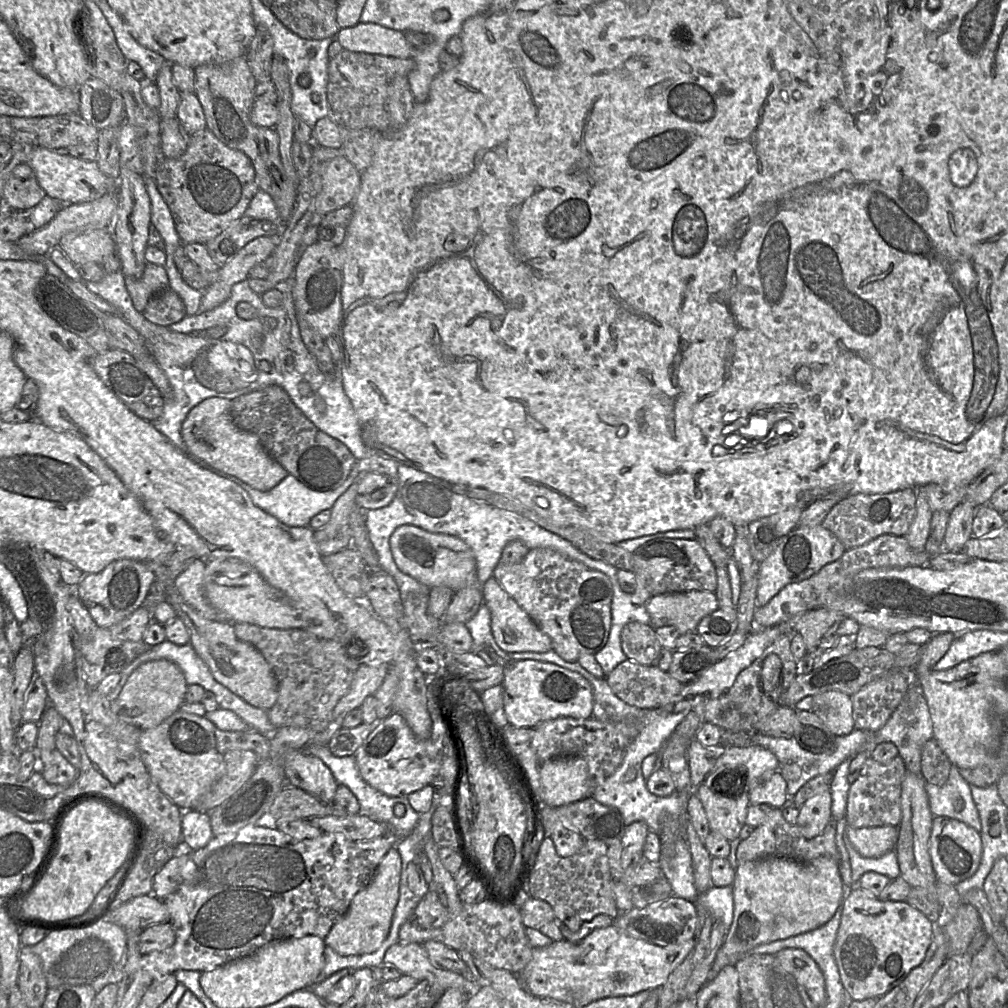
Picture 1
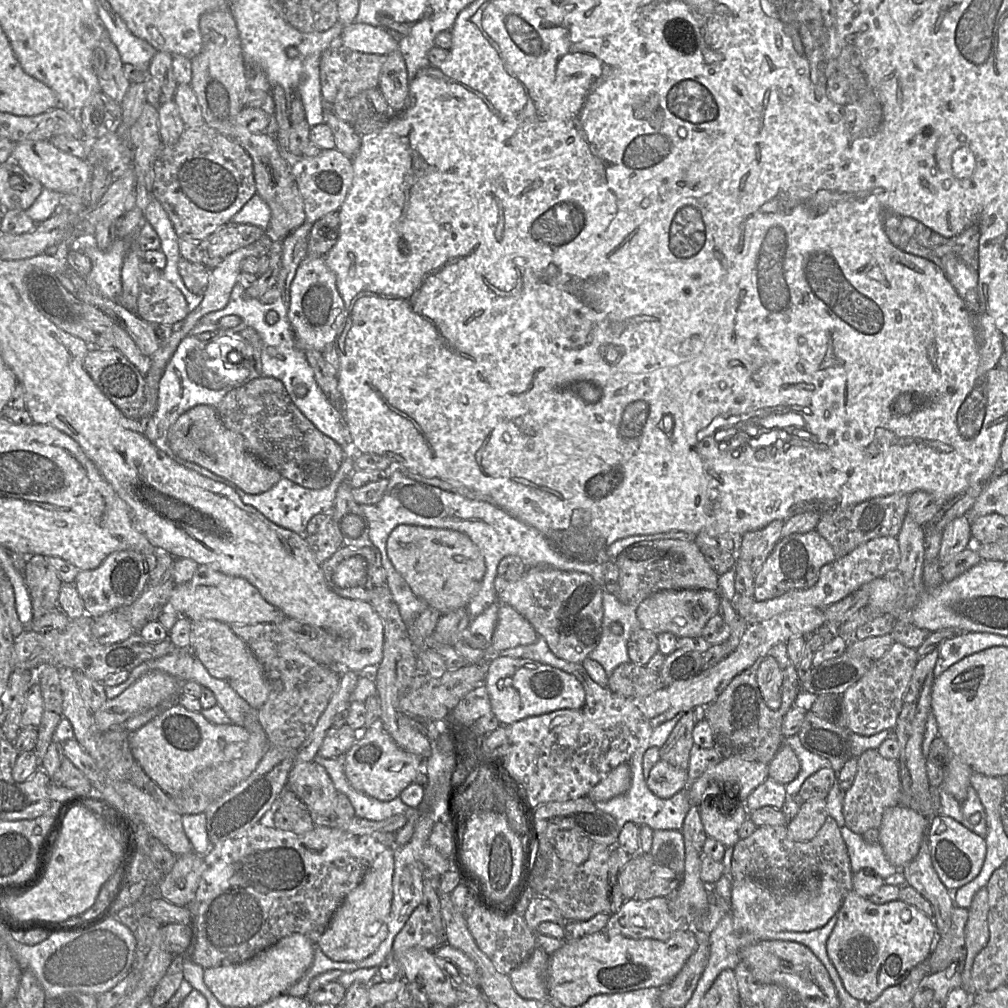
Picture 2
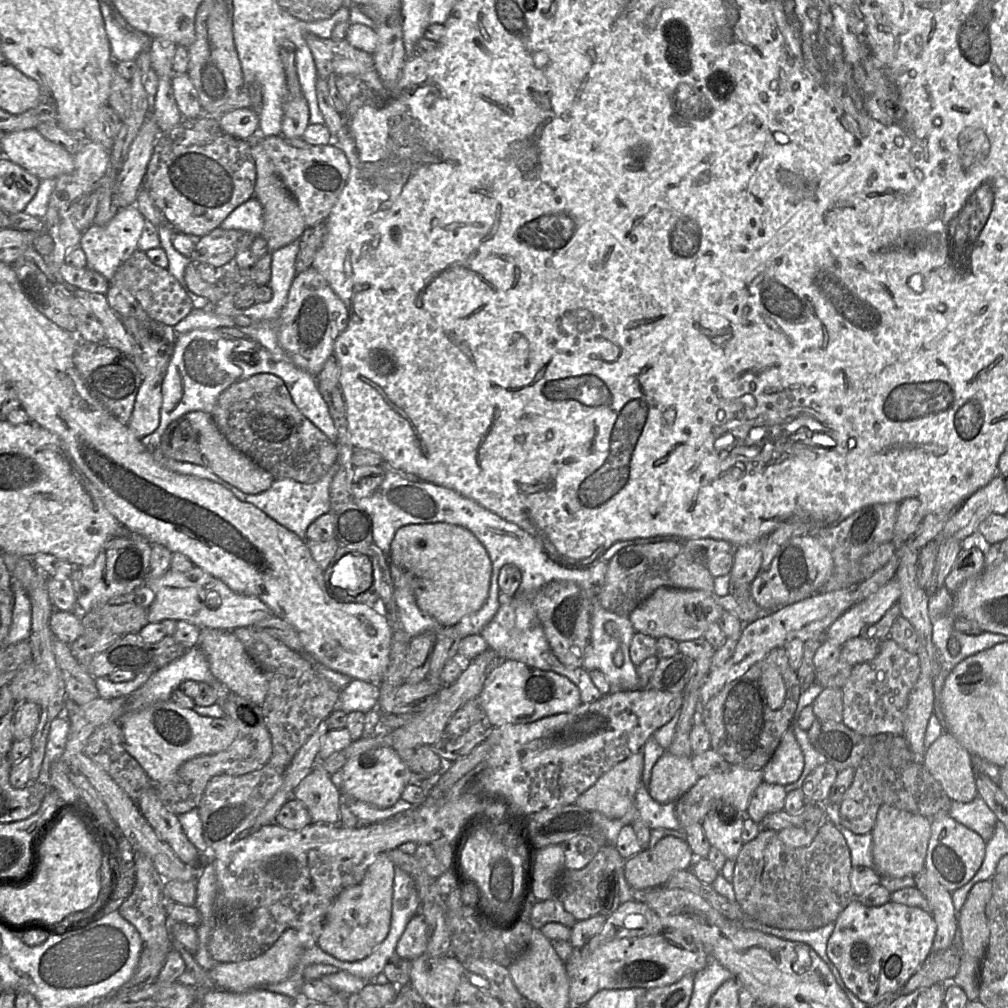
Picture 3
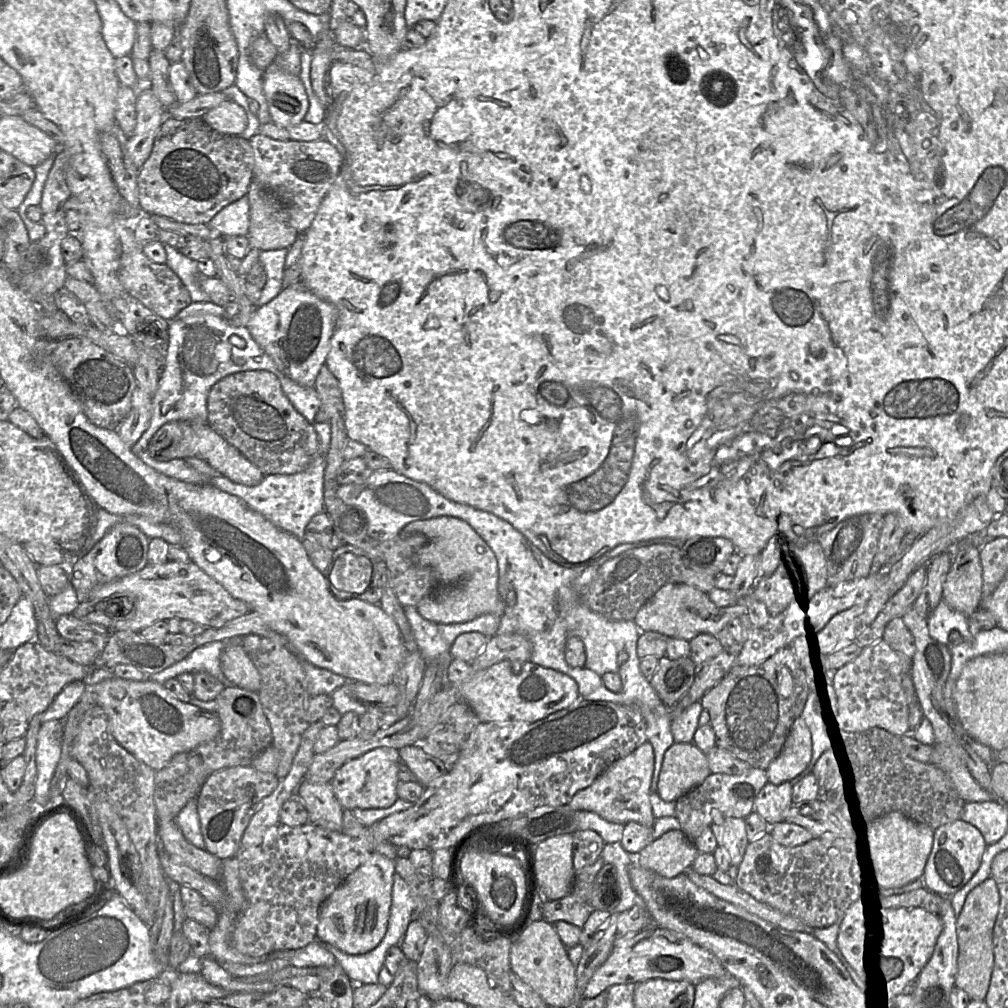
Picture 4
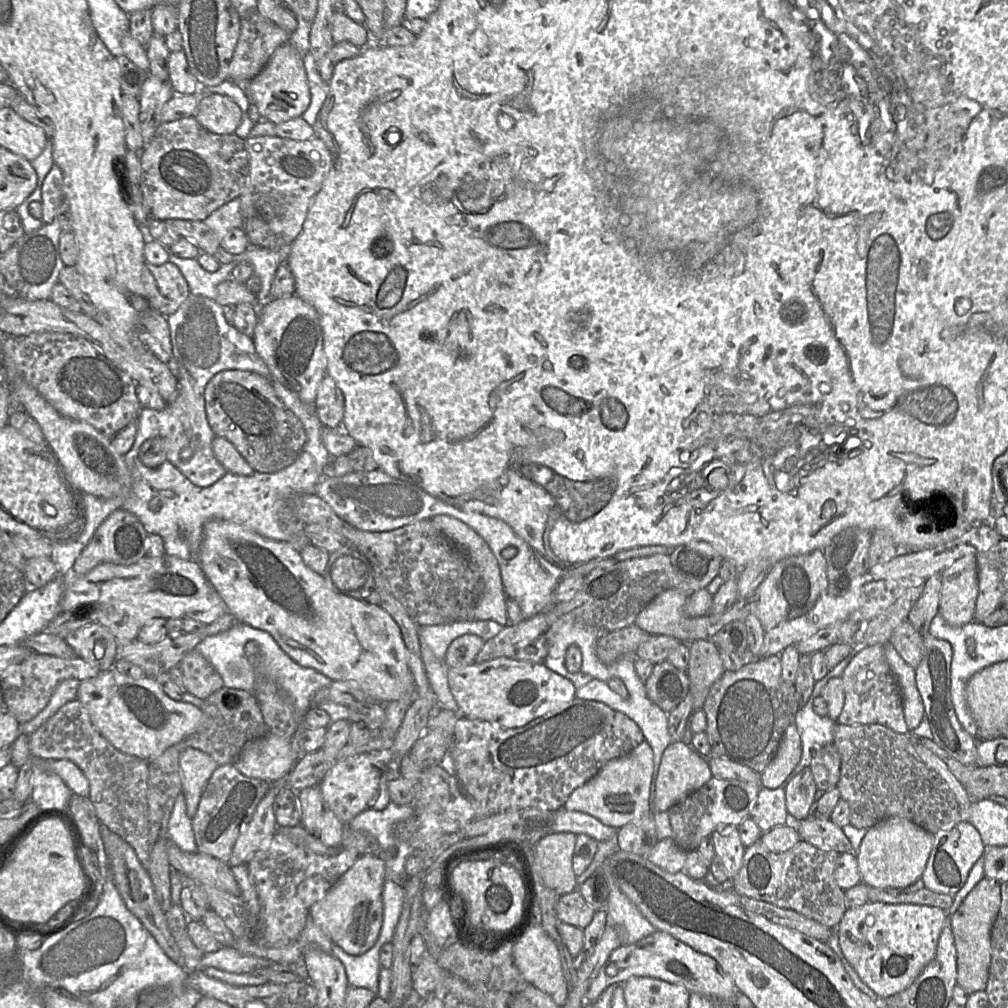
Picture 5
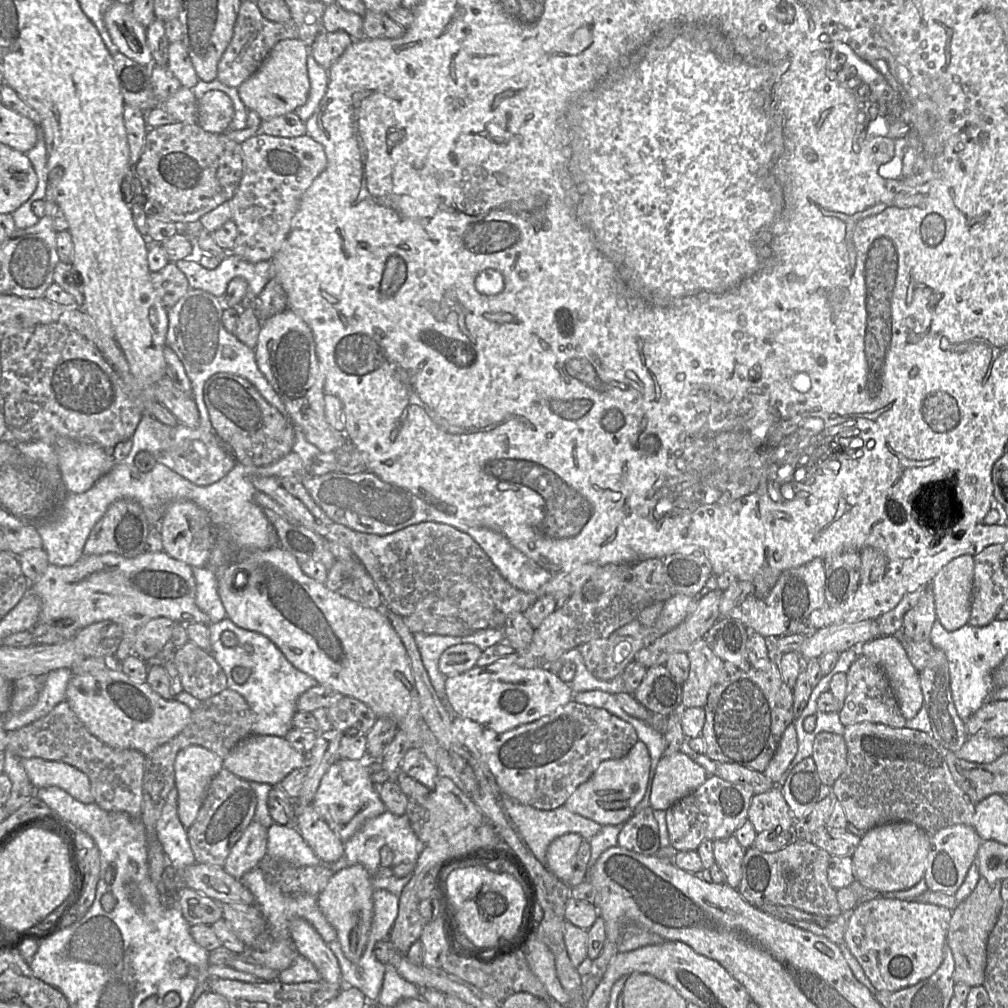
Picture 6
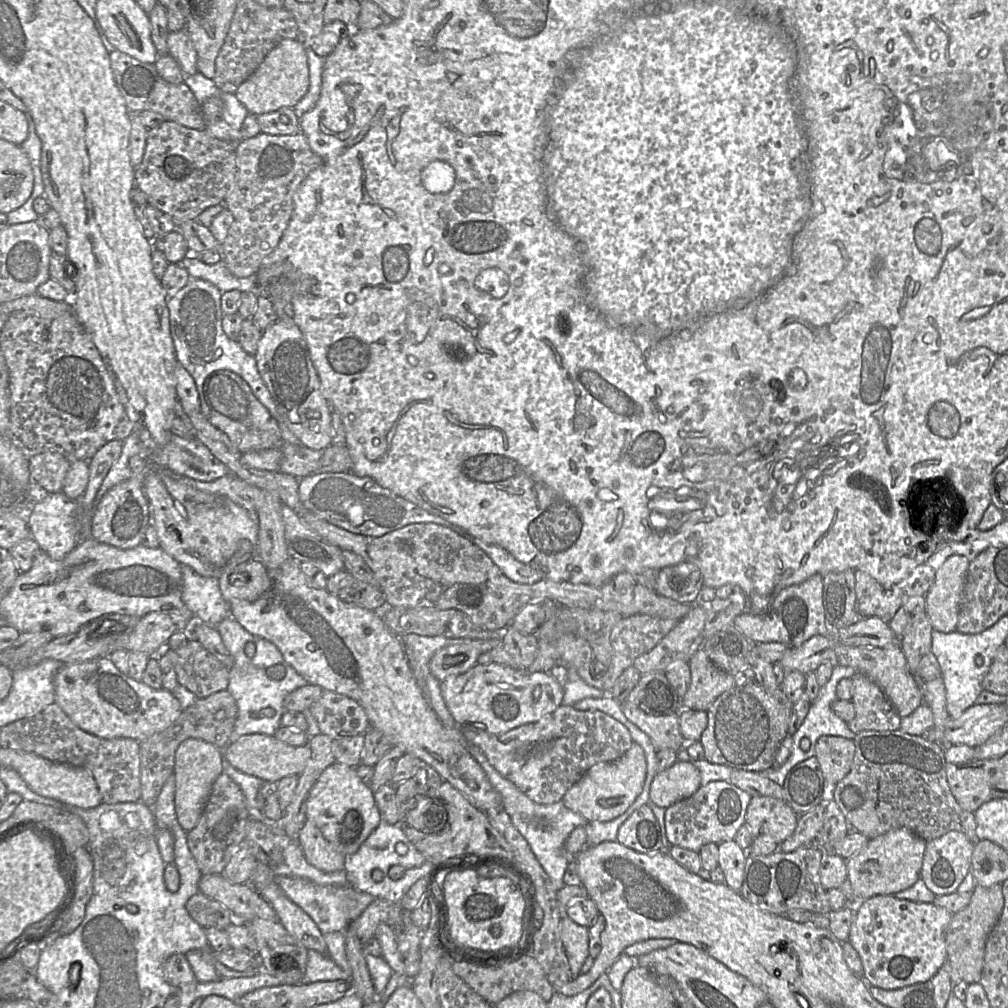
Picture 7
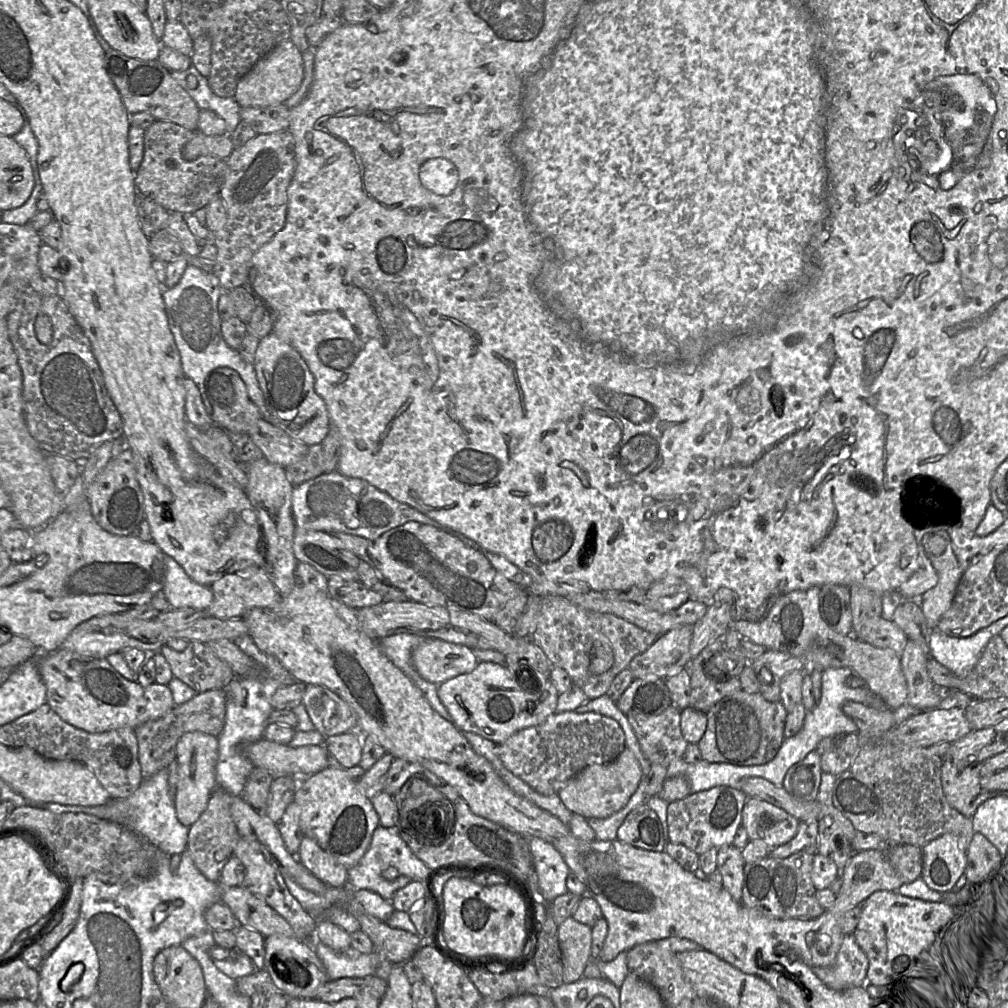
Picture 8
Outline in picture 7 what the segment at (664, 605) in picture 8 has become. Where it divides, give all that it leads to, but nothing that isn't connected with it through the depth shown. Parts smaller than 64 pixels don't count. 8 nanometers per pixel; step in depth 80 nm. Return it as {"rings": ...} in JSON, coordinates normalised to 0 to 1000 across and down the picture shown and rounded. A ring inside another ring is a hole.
{"rings":[[[683,557],[653,565],[650,586],[652,589],[675,598],[690,598],[698,582],[693,563]]]}

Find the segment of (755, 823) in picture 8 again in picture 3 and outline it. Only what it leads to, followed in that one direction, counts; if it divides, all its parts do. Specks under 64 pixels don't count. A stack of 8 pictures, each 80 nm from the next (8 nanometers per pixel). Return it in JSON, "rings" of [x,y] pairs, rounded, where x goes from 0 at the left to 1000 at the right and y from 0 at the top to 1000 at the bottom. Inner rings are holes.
{"rings":[[[757,775],[746,788],[740,809],[755,818],[759,810],[777,804],[780,789],[778,780]]]}

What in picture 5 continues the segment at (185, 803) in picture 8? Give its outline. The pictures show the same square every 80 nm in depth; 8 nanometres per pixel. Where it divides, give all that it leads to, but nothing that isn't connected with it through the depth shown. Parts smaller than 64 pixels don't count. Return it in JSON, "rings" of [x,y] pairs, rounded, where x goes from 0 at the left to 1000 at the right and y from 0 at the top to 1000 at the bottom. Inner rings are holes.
{"rings":[[[187,742],[179,749],[178,759],[185,806],[191,813],[200,787],[217,760],[208,749],[192,742]]]}

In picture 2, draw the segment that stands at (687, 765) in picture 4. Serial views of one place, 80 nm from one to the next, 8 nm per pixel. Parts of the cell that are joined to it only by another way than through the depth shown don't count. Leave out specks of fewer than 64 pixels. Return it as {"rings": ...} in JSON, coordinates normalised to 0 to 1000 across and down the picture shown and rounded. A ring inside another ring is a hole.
{"rings":[[[655,753],[645,765],[642,780],[654,792],[663,793],[682,782],[685,773],[682,764],[672,762]]]}

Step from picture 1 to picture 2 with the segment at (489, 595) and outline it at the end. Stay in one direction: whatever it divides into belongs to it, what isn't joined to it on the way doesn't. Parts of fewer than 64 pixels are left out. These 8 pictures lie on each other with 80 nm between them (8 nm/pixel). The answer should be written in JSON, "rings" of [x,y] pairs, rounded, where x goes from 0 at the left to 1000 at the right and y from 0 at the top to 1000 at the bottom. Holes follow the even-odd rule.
{"rings":[[[495,595],[493,617],[488,631],[488,642],[498,646],[530,638],[535,630],[530,622],[509,602]]]}

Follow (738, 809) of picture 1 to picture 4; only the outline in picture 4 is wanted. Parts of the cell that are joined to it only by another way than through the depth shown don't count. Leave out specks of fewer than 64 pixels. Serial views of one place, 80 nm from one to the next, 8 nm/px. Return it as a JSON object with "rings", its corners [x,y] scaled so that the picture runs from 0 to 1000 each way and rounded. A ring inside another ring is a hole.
{"rings":[[[720,812],[717,816],[707,815],[703,821],[709,829],[711,840],[722,847],[725,859],[732,861],[743,836],[738,813]]]}

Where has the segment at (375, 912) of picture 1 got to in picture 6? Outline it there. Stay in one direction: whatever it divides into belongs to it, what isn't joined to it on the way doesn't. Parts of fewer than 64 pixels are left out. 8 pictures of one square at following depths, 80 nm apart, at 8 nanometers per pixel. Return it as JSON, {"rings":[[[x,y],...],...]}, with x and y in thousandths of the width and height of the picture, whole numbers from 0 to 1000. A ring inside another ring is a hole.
{"rings":[[[358,857],[336,863],[315,889],[315,899],[334,926],[334,933],[342,949],[354,955],[364,937],[370,911],[371,881],[365,864]]]}

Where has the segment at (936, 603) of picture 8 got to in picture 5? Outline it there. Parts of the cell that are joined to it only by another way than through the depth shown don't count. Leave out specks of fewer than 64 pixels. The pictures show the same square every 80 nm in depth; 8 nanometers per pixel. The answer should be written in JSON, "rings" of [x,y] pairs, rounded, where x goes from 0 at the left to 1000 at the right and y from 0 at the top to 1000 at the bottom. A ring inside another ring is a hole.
{"rings":[[[960,550],[933,567],[932,608],[943,621],[966,616],[970,591],[968,550]]]}

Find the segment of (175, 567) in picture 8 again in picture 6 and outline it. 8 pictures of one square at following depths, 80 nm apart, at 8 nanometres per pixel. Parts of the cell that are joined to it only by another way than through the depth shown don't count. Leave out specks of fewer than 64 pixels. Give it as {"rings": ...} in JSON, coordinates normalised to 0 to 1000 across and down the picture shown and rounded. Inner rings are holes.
{"rings":[[[208,563],[190,563],[194,578],[193,598],[206,610],[207,618],[213,619],[224,612],[222,600],[215,586],[215,576]]]}

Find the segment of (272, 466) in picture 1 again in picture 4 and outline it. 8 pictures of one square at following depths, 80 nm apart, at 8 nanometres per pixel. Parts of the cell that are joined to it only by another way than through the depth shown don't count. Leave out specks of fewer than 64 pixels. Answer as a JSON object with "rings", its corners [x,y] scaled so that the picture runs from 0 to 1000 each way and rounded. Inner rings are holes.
{"rings":[[[174,418],[162,422],[150,435],[146,448],[156,457],[169,457],[188,453],[203,456],[219,472],[235,480],[254,482],[262,470],[233,443],[216,432],[206,420],[193,418]]]}

